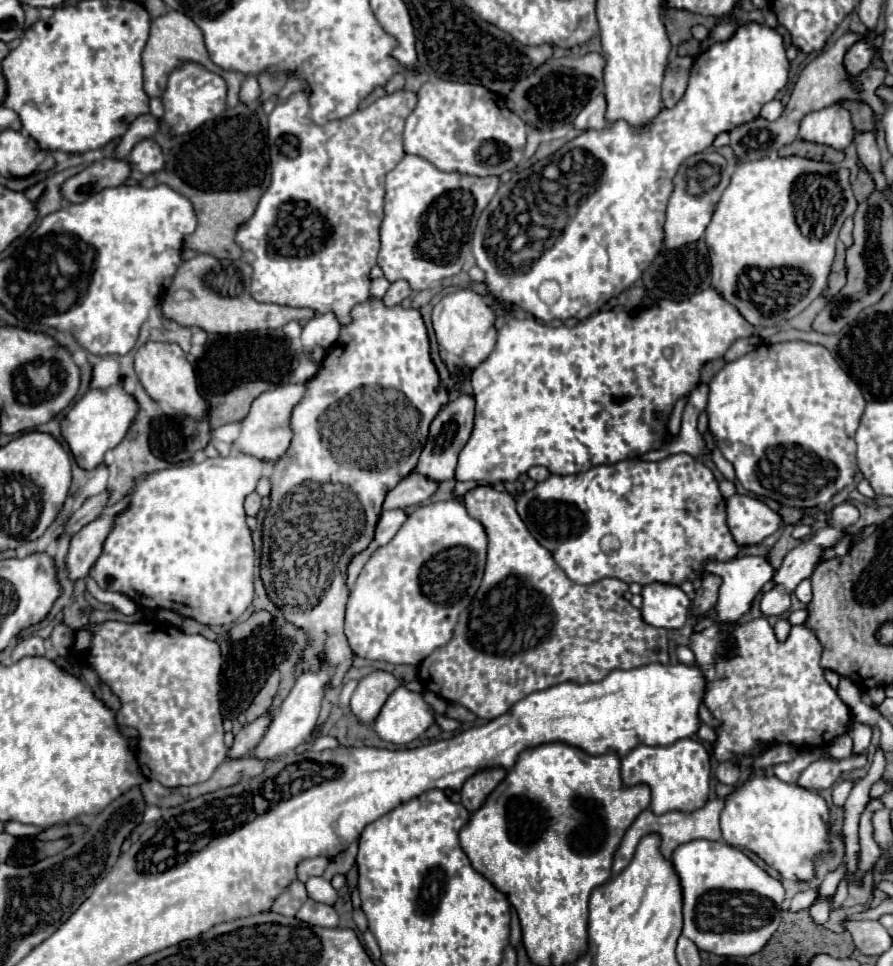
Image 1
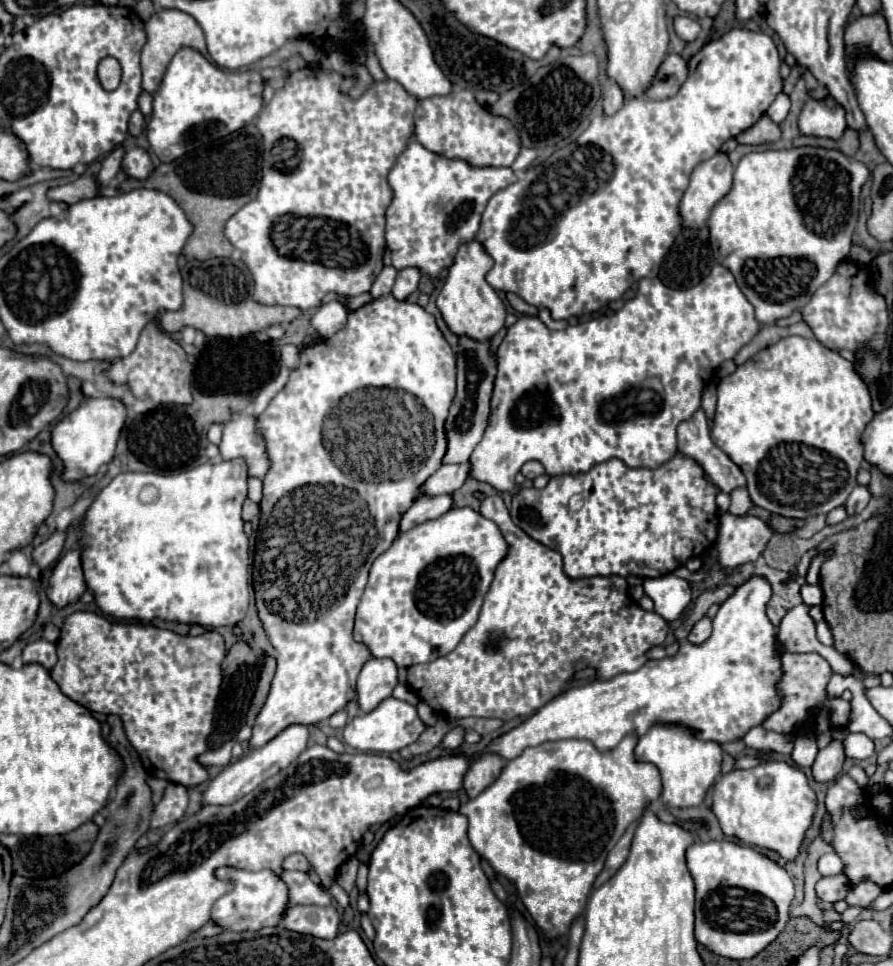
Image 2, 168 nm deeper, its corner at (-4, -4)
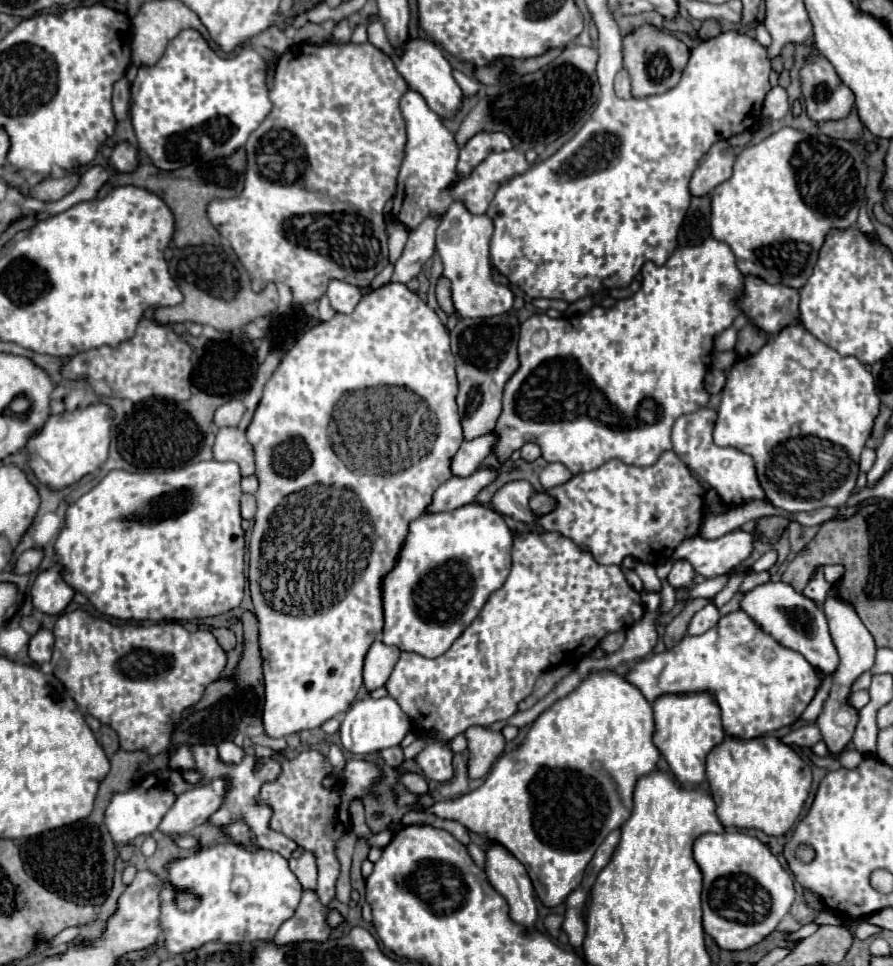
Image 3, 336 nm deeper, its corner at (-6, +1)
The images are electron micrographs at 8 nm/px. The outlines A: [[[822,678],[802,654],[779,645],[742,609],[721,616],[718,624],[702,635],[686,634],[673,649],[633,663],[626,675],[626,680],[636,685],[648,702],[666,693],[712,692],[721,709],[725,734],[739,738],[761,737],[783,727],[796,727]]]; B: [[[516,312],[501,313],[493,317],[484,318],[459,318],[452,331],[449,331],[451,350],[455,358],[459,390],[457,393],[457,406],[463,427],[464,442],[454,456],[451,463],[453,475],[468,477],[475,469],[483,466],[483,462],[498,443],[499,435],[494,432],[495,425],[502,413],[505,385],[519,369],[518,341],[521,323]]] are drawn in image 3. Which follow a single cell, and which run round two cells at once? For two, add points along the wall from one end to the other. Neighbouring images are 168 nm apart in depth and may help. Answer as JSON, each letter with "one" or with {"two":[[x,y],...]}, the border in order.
{"A":"one","B":{"two":[[492,430],[479,433],[465,440]]}}

